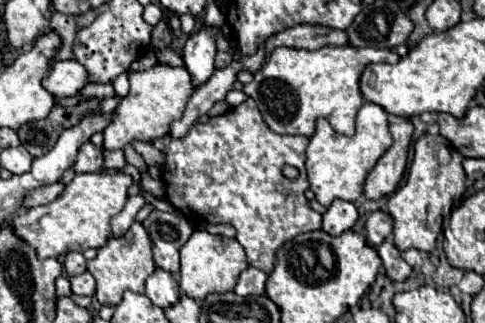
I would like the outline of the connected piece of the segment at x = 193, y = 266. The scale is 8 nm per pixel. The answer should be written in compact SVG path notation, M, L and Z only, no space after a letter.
M194 231L188 243L180 249L180 265L180 291L192 299L206 299L210 293L232 291L238 275L248 267L248 259L236 239L218 237L208 231Z

